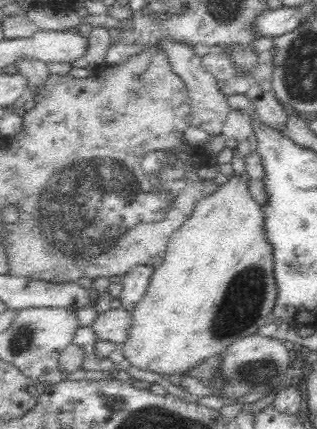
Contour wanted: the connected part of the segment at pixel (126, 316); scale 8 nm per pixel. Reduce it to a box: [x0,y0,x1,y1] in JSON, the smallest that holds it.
[92,307,134,346]

